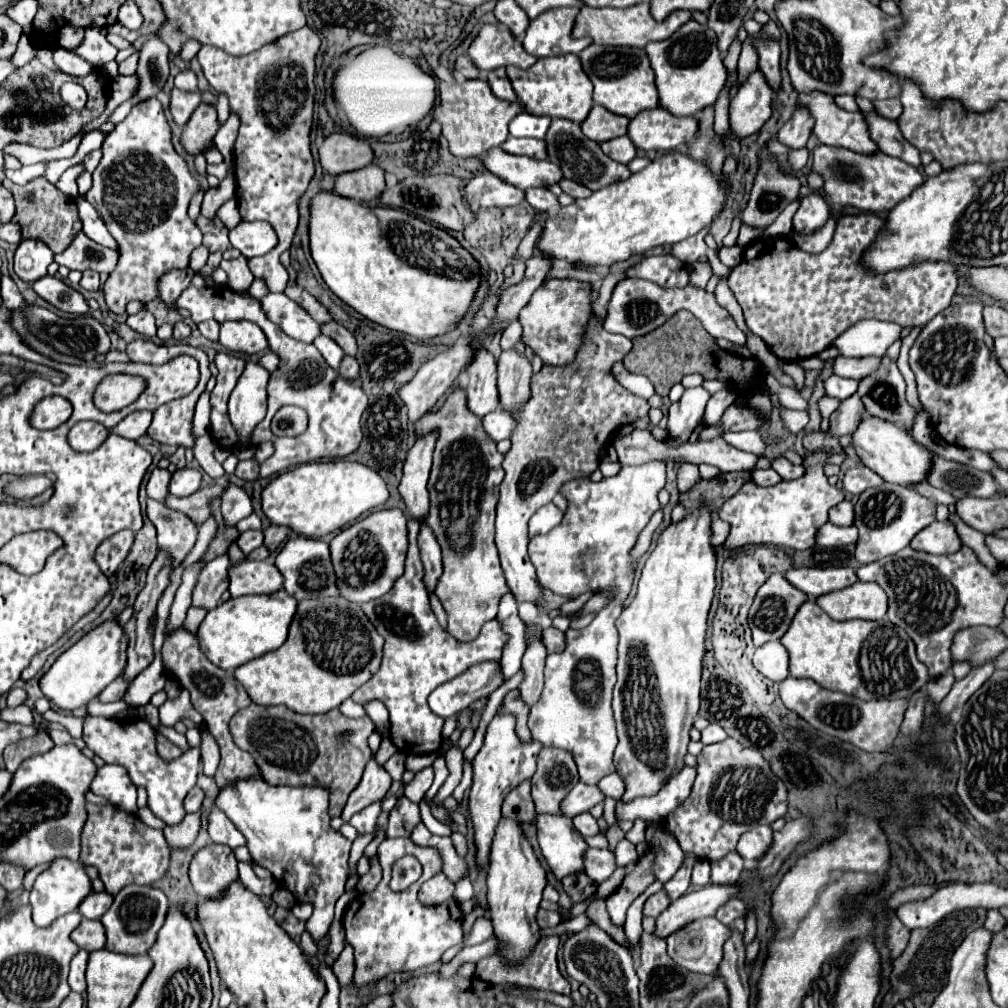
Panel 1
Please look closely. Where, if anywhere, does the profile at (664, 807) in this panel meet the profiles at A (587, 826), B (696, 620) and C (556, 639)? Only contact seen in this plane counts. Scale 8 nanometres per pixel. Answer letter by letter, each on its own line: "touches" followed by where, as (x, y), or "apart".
A: apart
B: touches (654, 793)
C: apart

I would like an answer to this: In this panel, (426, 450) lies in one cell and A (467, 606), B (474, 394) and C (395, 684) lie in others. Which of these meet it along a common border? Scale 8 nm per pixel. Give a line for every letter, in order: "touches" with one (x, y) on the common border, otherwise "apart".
A: touches (430, 469)
B: apart
C: touches (415, 519)

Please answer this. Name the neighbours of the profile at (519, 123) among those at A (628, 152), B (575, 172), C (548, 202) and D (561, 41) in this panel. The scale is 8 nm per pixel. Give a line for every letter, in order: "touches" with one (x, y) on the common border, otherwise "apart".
A: apart
B: touches (547, 128)
C: apart
D: apart

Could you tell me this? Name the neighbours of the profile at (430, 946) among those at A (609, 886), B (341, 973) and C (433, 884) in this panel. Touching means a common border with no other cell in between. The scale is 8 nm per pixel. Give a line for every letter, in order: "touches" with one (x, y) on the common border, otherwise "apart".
A: apart
B: touches (353, 957)
C: touches (419, 890)

